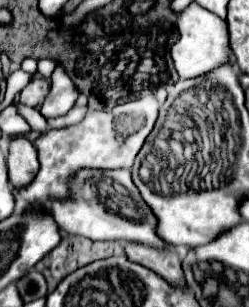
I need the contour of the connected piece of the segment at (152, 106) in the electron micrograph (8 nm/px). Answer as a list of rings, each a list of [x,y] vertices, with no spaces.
[[[142,96],[138,100],[120,104],[110,112],[88,112],[82,122],[60,130],[48,130],[34,144],[38,150],[40,170],[30,186],[16,192],[18,210],[28,204],[48,206],[52,198],[66,198],[68,178],[80,168],[132,168],[132,162],[142,148],[146,136],[152,132],[158,118],[158,100],[154,96]]]

